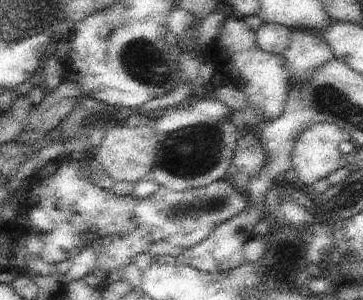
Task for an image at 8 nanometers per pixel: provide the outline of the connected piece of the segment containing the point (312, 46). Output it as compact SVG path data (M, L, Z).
M291 28L290 44L284 53L290 71L291 84L302 83L320 65L334 57L323 32L309 28Z

